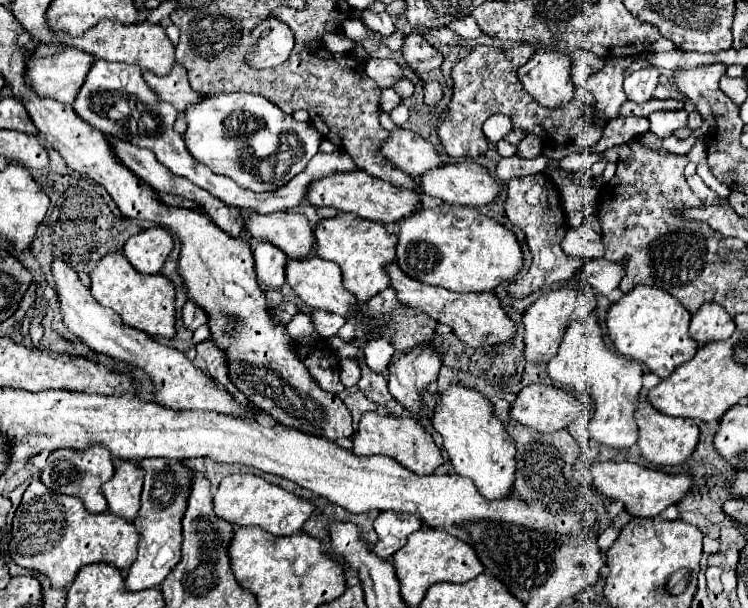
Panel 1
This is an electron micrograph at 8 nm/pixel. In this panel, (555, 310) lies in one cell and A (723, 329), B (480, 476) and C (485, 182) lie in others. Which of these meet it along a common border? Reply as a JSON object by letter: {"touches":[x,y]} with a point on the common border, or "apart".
{"A":"apart","B":"apart","C":"apart"}

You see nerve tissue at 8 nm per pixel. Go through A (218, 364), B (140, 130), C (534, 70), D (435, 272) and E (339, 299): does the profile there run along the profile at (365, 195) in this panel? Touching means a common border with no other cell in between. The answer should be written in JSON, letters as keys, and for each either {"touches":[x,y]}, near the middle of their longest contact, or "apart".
{"A":"apart","B":{"touches":[326,175]},"C":"apart","D":{"touches":[409,215]},"E":"apart"}

